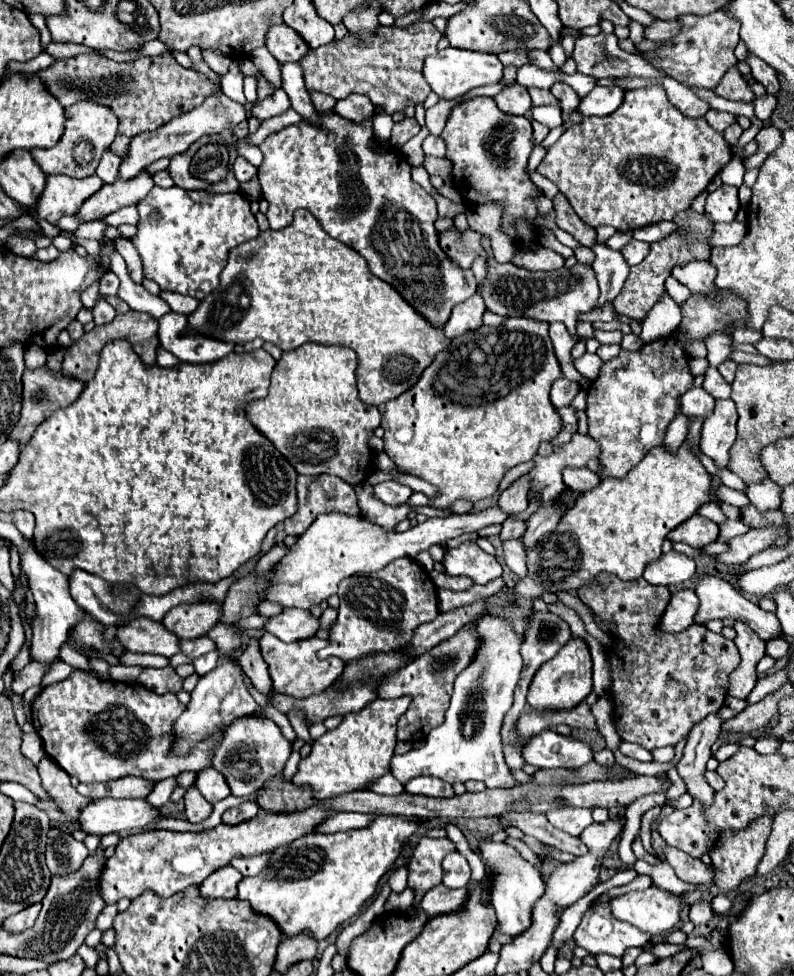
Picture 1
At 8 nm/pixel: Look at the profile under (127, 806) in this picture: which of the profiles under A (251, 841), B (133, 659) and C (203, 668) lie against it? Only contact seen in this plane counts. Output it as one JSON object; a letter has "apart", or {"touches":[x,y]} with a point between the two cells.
{"A":{"touches":[136,831]},"B":"apart","C":"apart"}

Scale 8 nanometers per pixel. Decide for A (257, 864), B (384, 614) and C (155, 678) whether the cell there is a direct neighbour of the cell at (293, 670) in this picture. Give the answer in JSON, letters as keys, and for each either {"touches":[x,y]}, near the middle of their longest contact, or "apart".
{"A":"apart","B":{"touches":[328,657]},"C":"apart"}

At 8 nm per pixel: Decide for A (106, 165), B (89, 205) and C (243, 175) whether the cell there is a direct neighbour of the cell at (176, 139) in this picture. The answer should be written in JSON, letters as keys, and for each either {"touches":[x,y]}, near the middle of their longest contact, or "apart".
{"A":{"touches":[119,168]},"B":{"touches":[132,177]},"C":"apart"}

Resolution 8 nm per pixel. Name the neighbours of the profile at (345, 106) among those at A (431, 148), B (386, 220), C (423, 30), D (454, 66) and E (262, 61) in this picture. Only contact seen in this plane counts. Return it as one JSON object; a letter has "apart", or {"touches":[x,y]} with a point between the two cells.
{"A":"apart","B":{"touches":[348,119]},"C":{"touches":[363,95]},"D":"apart","E":"apart"}

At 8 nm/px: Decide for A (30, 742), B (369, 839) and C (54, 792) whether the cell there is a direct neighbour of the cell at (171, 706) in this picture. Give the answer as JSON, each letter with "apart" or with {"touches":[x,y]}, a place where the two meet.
{"A":{"touches":[41,742]},"B":"apart","C":{"touches":[63,769]}}

